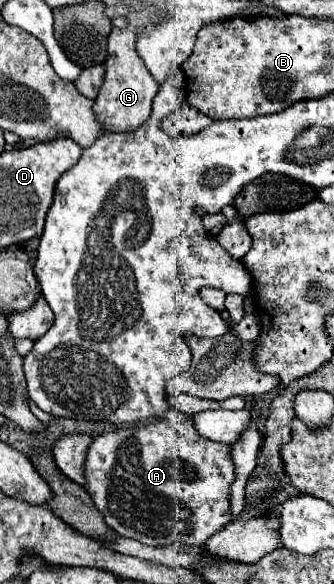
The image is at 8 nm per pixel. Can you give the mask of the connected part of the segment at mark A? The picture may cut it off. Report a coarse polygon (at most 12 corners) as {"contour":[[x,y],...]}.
{"contour":[[175,408],[95,436],[83,488],[115,534],[205,544],[229,446]]}

